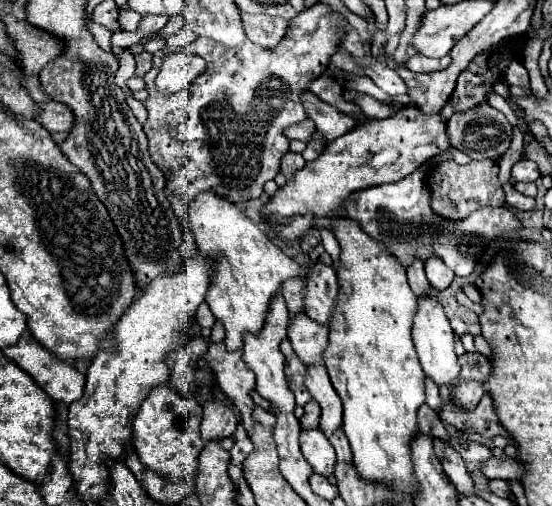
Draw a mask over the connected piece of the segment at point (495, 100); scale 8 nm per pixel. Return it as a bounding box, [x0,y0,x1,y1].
[487,92,519,126]

